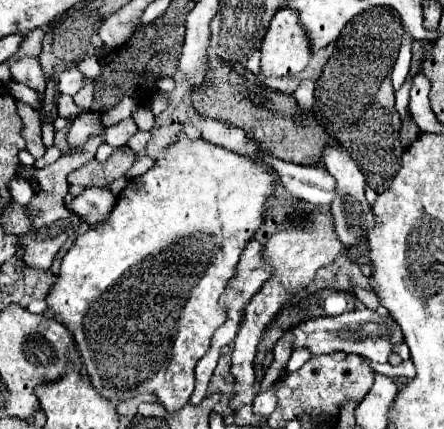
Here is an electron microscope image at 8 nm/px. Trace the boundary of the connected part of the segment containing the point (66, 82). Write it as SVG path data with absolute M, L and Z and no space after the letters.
M66 70L58 78L58 90L61 94L74 96L84 86L84 76L78 70Z

